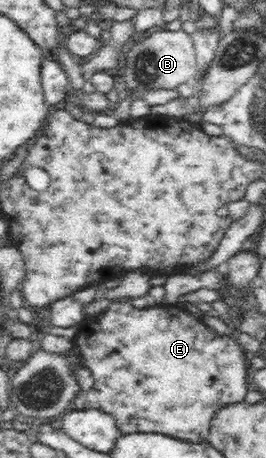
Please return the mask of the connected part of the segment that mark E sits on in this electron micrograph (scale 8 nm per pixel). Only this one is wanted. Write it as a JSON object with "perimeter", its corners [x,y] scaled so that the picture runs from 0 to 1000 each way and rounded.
{"perimeter":[[[429,659],[376,686],[308,701],[274,753],[357,825],[350,852],[301,856],[274,891],[368,893],[410,904],[466,950],[605,948],[684,965],[771,965],[793,908],[827,889],[914,878],[932,854],[921,845],[925,777],[902,747],[861,731],[820,731],[669,666],[519,675]]]}

